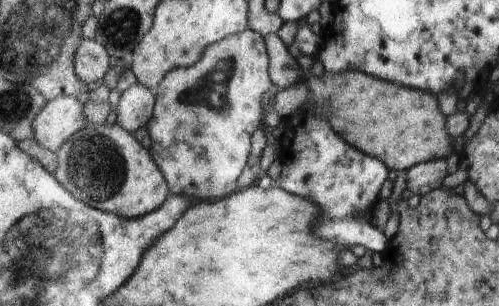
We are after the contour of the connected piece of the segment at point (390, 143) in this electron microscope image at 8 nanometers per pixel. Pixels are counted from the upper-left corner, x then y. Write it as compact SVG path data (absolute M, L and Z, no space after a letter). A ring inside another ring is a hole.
M357 70L324 73L321 77L309 74L305 79L312 101L323 110L324 120L332 130L355 149L385 161L389 169L401 173L421 162L451 154L451 134L433 94L387 83ZM423 131L435 137L425 137Z

